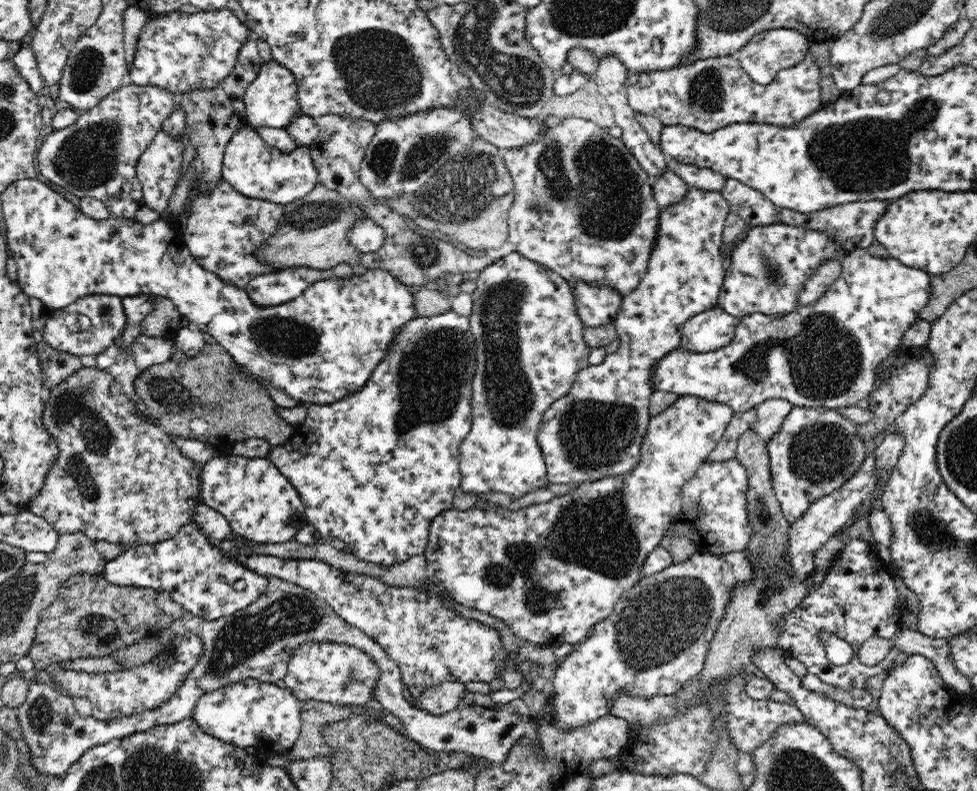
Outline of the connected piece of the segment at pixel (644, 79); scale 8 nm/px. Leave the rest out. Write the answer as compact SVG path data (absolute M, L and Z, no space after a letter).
M811 47L801 62L780 70L770 84L758 84L741 67L740 61L733 55L718 58L706 58L697 60L690 65L676 66L656 72L630 73L626 79L626 91L628 102L634 112L652 115L663 126L682 125L699 130L704 134L710 134L714 130L720 130L724 126L730 126L736 122L757 122L758 124L773 124L774 126L794 126L804 118L808 118L812 112L820 109L822 93L820 93L820 69L814 62Z

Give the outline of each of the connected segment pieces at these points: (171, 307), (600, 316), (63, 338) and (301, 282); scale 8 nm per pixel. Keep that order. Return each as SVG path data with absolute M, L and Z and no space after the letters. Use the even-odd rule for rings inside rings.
M151 296L151 298L155 298L154 310L140 324L141 333L146 337L167 338L181 313L169 299L154 296Z
M580 279L569 283L571 293L576 301L576 315L585 328L597 328L613 323L621 310L622 293L616 289L604 286L590 285L588 281Z
M92 294L90 296L78 298L77 302L69 304L66 308L52 311L51 317L46 320L42 327L44 334L44 344L62 352L73 354L74 356L84 356L84 354L100 354L108 347L116 346L122 330L126 328L126 313L122 304L122 299L107 294ZM70 314L83 314L90 319L90 328L84 332L72 332L66 326L66 317Z
M342 263L326 270L308 267L288 267L268 274L256 275L245 286L248 296L257 306L280 306L298 298L313 282L332 277L347 279L353 274L352 266Z

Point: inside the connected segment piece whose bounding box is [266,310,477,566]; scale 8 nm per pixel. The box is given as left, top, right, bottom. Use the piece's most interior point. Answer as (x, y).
(374, 469)

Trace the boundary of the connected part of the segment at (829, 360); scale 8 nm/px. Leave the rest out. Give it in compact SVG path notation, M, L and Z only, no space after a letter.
M867 249L850 250L841 262L842 272L839 277L827 286L822 293L822 298L818 298L818 302L810 304L810 306L798 307L798 310L786 314L784 318L773 318L768 314L748 314L740 319L736 328L735 338L726 346L710 352L690 352L681 348L674 348L670 354L666 354L662 361L657 363L655 372L652 377L652 387L654 390L662 390L664 392L674 393L679 396L698 396L710 402L720 402L731 406L734 414L741 414L758 406L761 402L770 400L770 398L782 398L792 404L792 406L806 406L808 408L842 408L844 406L854 406L858 400L868 398L875 388L874 382L877 380L877 373L887 360L888 356L902 347L902 338L904 334L912 327L914 321L919 319L919 313L924 306L927 306L932 297L932 285L930 285L930 276L926 271L913 269L895 258L876 258L871 255Z

